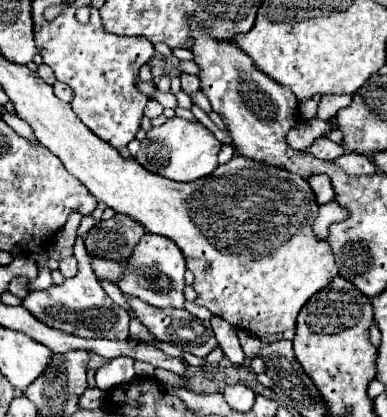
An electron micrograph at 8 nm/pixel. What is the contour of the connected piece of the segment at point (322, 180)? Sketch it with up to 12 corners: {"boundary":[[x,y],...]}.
{"boundary":[[329,176],[307,178],[315,192],[317,204],[327,204],[335,198]]}

